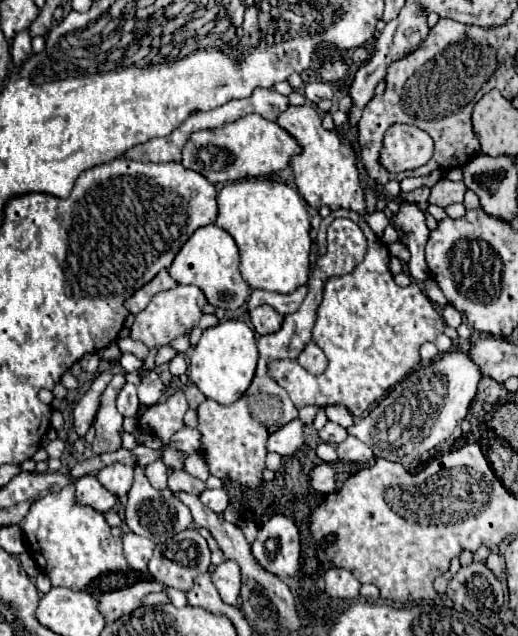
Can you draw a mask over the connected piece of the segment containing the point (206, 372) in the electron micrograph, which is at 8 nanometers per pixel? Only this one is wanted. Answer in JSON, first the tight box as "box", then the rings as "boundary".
{"box":[187,320,257,404],"boundary":[[[227,320],[203,332],[199,344],[195,346],[189,358],[187,376],[207,398],[219,404],[233,404],[247,392],[255,376],[255,366],[257,366],[255,332],[245,322]]]}

